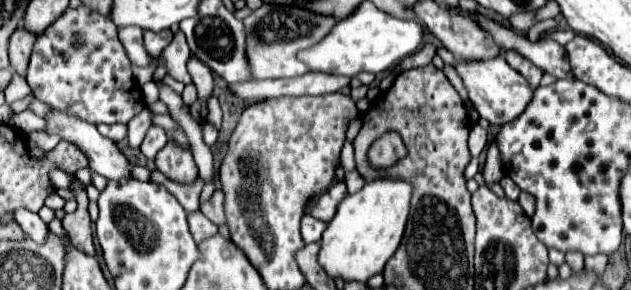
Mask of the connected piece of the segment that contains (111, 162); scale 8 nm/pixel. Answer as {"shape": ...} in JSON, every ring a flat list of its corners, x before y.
{"shape":[[52,109,46,119,48,133,60,135,64,141,76,143,90,161,90,169,106,179,120,181,122,177,132,177,132,165,114,141,102,137,94,125,68,117,62,111]]}

